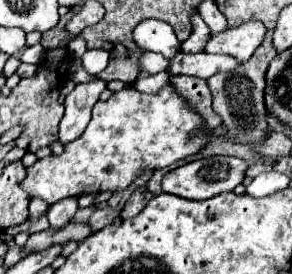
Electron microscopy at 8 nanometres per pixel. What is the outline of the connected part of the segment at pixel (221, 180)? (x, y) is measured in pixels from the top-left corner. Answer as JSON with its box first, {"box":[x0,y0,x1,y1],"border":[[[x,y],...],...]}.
{"box":[163,156,247,200],"border":[[[211,156],[211,158],[203,158],[203,160],[195,160],[189,162],[185,166],[179,166],[175,170],[171,170],[165,178],[163,178],[163,192],[167,194],[175,194],[179,198],[187,198],[187,200],[207,200],[213,198],[217,194],[223,192],[231,192],[235,186],[239,186],[245,178],[245,170],[247,170],[247,162],[241,158],[231,158],[231,156]]]}

